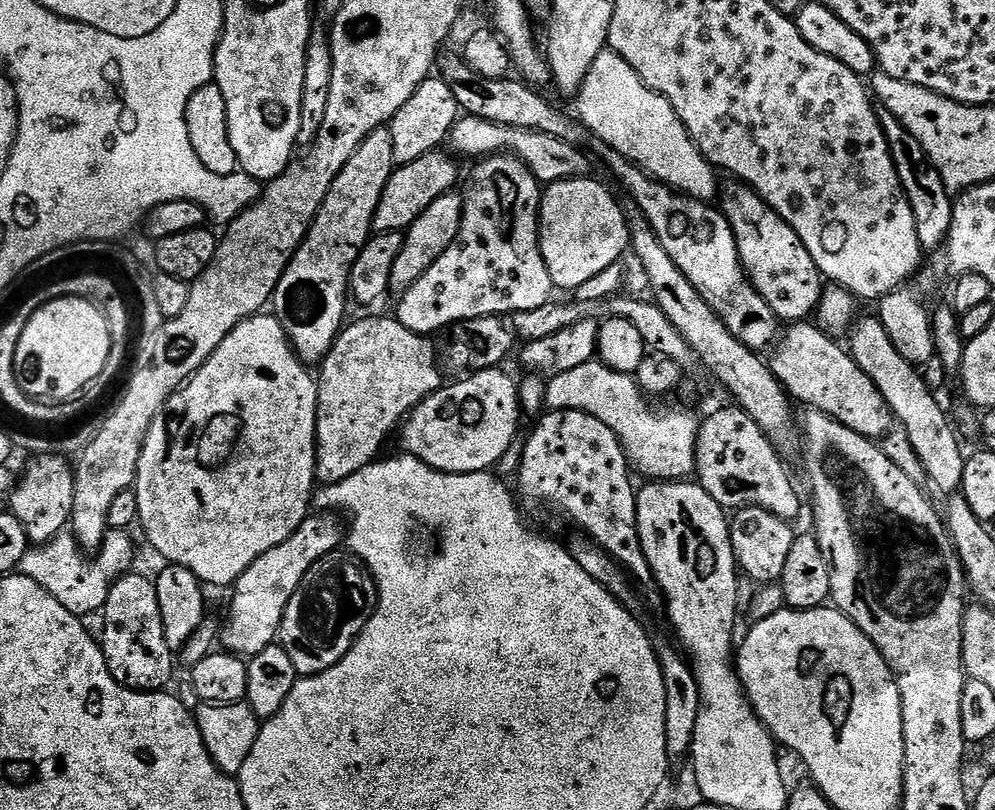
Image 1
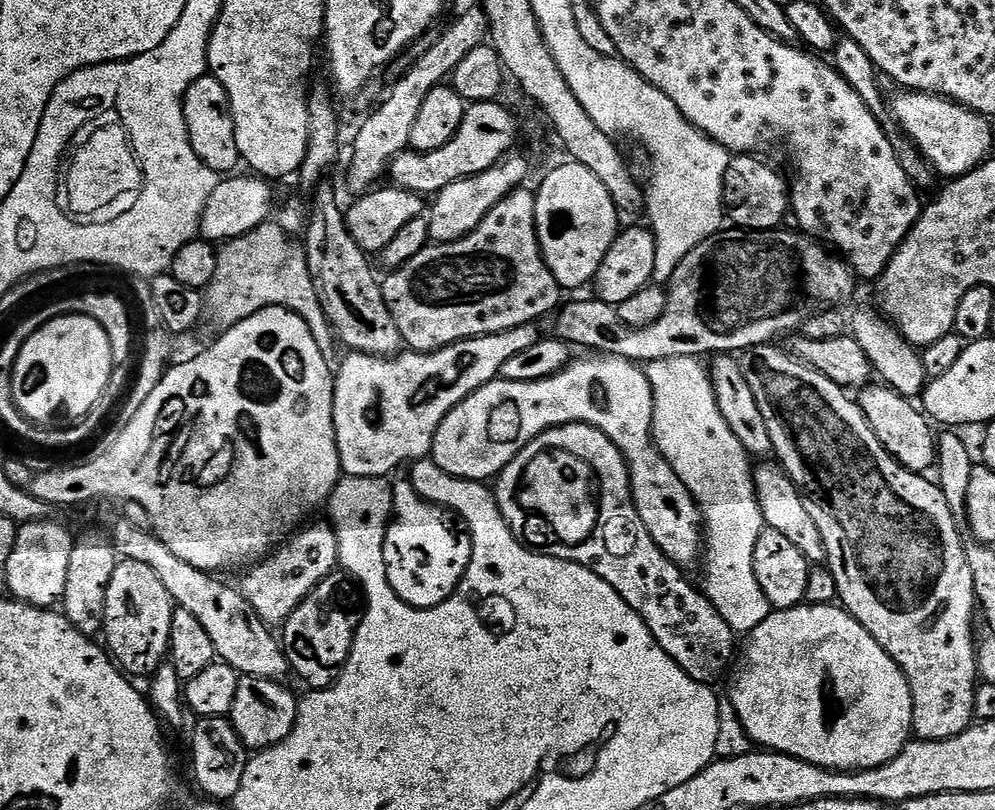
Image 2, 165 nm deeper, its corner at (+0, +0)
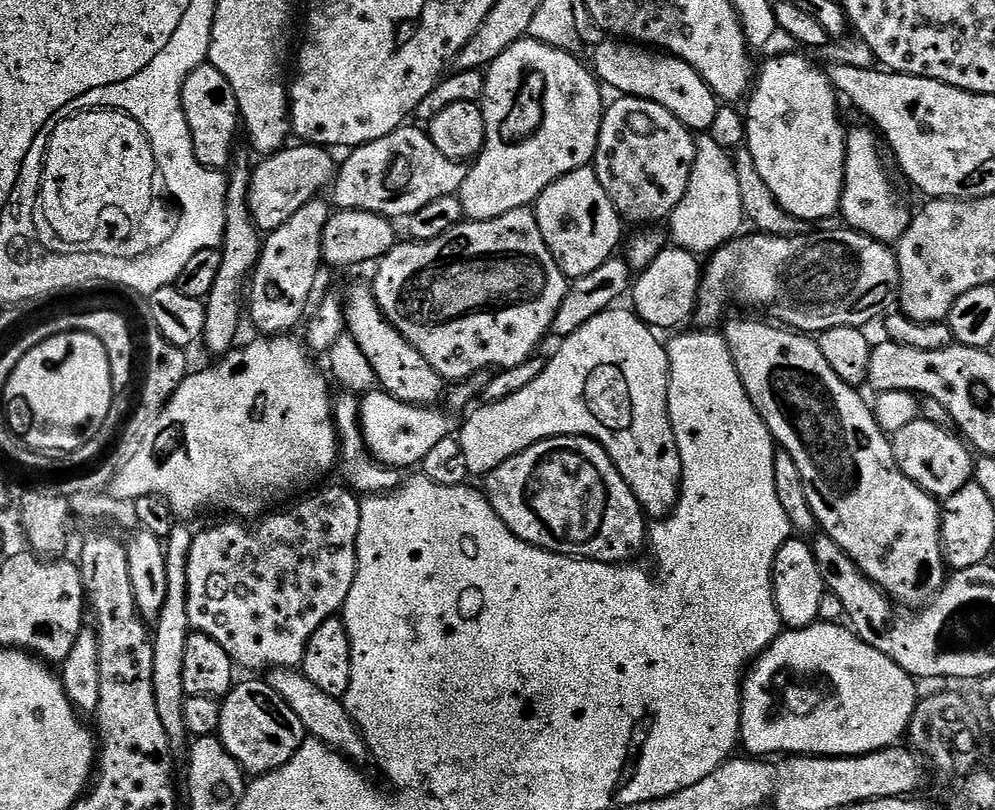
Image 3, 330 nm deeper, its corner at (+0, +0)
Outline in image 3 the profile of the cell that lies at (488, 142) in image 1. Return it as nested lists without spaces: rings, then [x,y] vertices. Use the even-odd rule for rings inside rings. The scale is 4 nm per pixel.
[[[423,127],[395,128],[386,138],[360,144],[347,153],[331,185],[330,200],[340,210],[362,210],[389,218],[407,218],[434,198],[457,195],[464,181],[465,165],[438,154],[438,146]]]

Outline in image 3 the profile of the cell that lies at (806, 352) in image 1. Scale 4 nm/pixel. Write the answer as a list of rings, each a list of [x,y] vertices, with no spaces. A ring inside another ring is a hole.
[[[921,418],[898,430],[894,434],[892,449],[902,474],[934,497],[947,498],[958,494],[958,490],[973,479],[974,456],[969,445],[955,431],[929,420]]]

